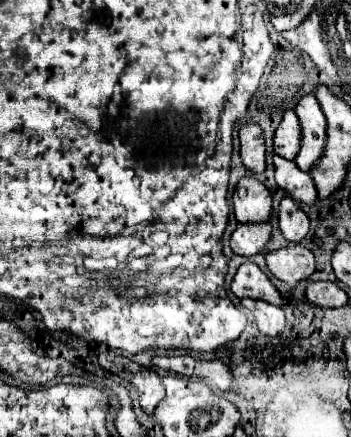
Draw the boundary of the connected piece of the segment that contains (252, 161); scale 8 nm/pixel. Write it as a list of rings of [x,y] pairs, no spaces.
[[[246,124],[240,128],[240,158],[254,174],[262,174],[266,170],[266,146],[258,124]]]

